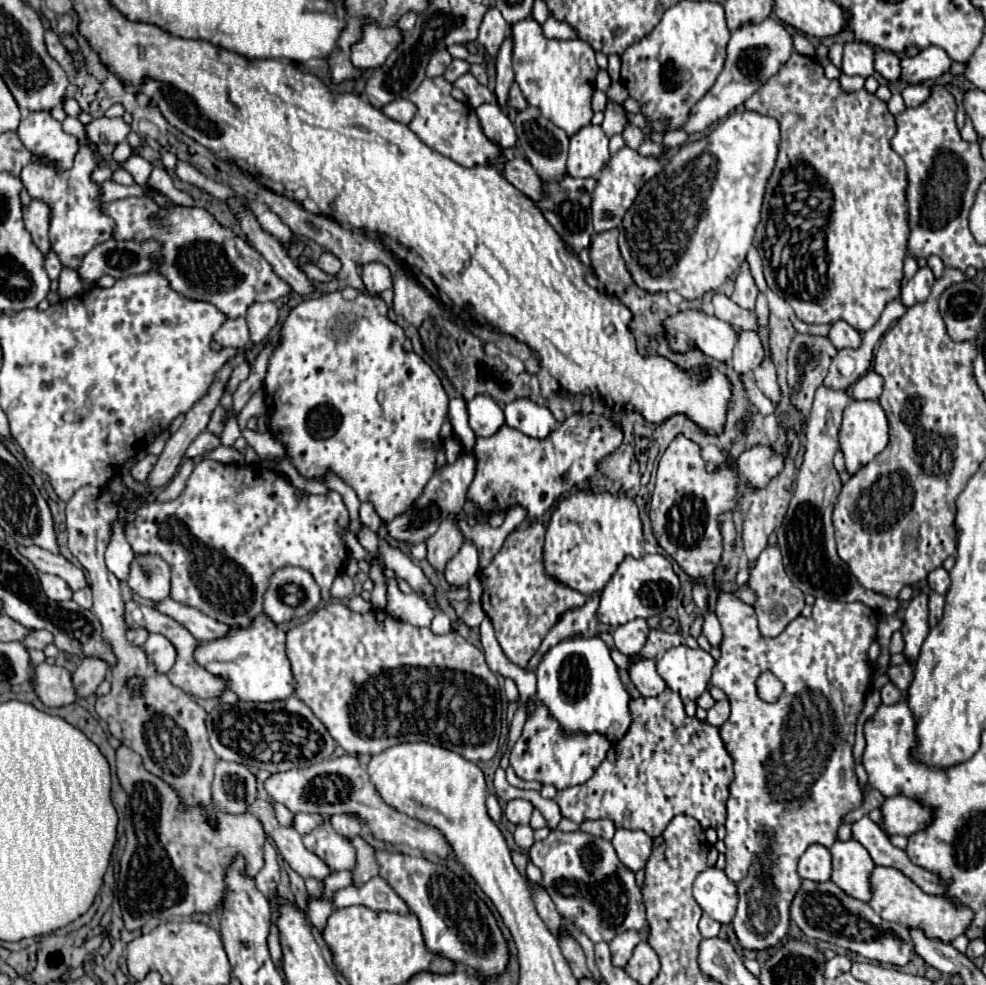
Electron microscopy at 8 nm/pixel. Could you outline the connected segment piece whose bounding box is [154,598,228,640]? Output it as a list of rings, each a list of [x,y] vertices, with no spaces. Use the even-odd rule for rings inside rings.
[[[166,598],[162,602],[156,602],[154,610],[178,620],[178,624],[188,628],[188,632],[196,640],[214,640],[214,638],[220,638],[228,632],[226,624],[198,612],[196,608],[190,608],[186,604],[178,604],[176,600],[170,600],[170,598]]]

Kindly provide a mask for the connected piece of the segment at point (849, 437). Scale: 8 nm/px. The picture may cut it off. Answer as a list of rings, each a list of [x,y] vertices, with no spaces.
[[[852,400],[844,410],[840,426],[840,450],[846,460],[846,470],[850,474],[858,472],[858,468],[874,460],[874,456],[878,456],[878,452],[882,452],[886,444],[888,444],[888,420],[882,406],[876,400],[862,400],[862,402]]]

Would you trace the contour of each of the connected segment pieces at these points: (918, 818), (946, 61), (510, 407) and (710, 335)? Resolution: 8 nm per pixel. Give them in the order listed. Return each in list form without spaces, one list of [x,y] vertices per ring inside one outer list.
[[[906,796],[886,798],[880,810],[882,810],[882,830],[888,836],[894,834],[910,836],[918,830],[924,830],[932,822],[930,810]]]
[[[930,46],[930,50],[922,50],[916,56],[904,56],[900,60],[900,68],[902,68],[902,82],[906,84],[924,84],[924,82],[932,82],[936,78],[940,78],[944,72],[948,72],[952,60],[948,58],[948,54],[938,48],[938,46]]]
[[[520,398],[520,400],[506,404],[504,416],[506,416],[506,424],[510,428],[520,430],[520,432],[524,432],[532,438],[540,438],[540,440],[550,436],[550,432],[554,432],[554,428],[558,426],[556,418],[552,416],[552,412],[546,406],[540,406],[528,398]]]
[[[686,310],[668,318],[664,328],[670,334],[674,350],[686,352],[696,344],[706,356],[720,362],[730,362],[734,344],[740,336],[730,324],[696,310]]]

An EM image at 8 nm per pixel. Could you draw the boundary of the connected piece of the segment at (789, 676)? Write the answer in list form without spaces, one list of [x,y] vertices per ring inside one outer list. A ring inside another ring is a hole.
[[[720,592],[718,594],[718,602],[716,602],[716,616],[722,624],[722,646],[720,646],[720,660],[714,666],[710,684],[718,686],[720,690],[726,692],[728,700],[730,700],[730,708],[732,714],[726,720],[726,724],[722,724],[720,732],[722,732],[722,740],[726,744],[726,750],[730,752],[732,760],[734,760],[734,780],[730,784],[730,796],[728,796],[728,816],[726,816],[726,868],[724,872],[728,874],[728,878],[738,886],[738,908],[736,908],[736,916],[732,920],[734,932],[740,940],[740,944],[748,950],[760,950],[760,948],[770,948],[776,942],[780,942],[784,938],[784,934],[788,932],[788,924],[790,924],[790,902],[796,896],[802,878],[798,876],[796,868],[798,868],[798,860],[802,856],[802,852],[810,846],[810,844],[824,844],[830,848],[830,844],[834,844],[836,840],[836,830],[840,826],[840,820],[844,814],[848,814],[854,808],[860,808],[862,804],[862,792],[858,786],[858,778],[854,774],[854,756],[852,756],[852,746],[854,746],[854,734],[856,734],[856,722],[858,716],[864,708],[864,696],[866,690],[870,688],[870,676],[872,676],[872,668],[870,668],[870,660],[868,660],[868,648],[870,644],[876,640],[876,612],[860,602],[852,602],[852,604],[844,604],[844,602],[830,602],[830,600],[816,600],[814,610],[812,610],[812,618],[804,618],[798,616],[796,620],[792,620],[786,630],[776,636],[776,638],[764,638],[758,630],[756,624],[756,614],[752,610],[752,606],[746,606],[740,598],[736,598],[734,594],[726,594]],[[770,670],[782,684],[784,684],[784,694],[780,696],[780,700],[776,704],[768,704],[762,702],[756,694],[756,680],[762,672]]]

